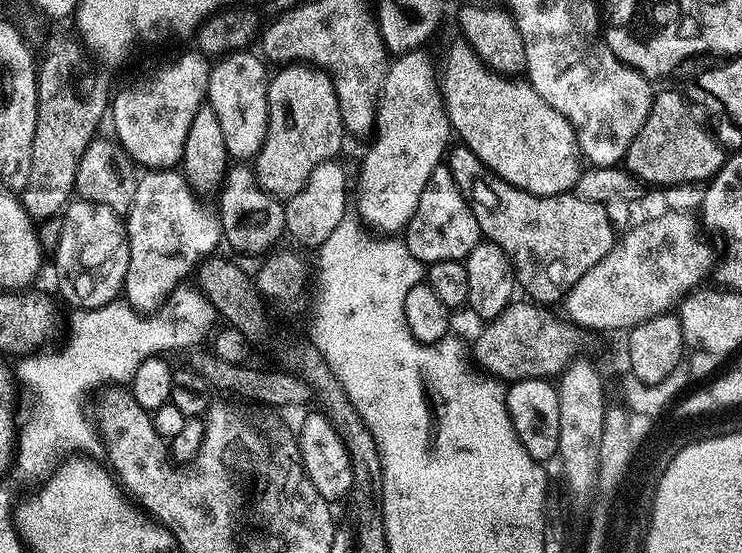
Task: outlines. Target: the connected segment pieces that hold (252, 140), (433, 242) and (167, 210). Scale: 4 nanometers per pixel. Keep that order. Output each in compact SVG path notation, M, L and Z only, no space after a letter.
M252 50L229 52L227 56L217 59L212 64L208 83L207 107L218 114L218 126L222 126L222 142L226 142L228 155L236 162L255 161L266 138L270 68L254 53Z
M446 166L435 168L430 174L418 200L417 209L414 210L407 227L403 229L402 239L410 254L414 254L414 258L418 258L425 266L447 260L465 261L474 246L482 242L478 218L474 218L467 195L458 190Z
M148 170L136 181L134 202L126 214L130 262L126 266L123 299L135 312L151 314L159 312L175 288L181 287L188 275L195 273L199 265L217 251L222 244L220 222L215 211L207 212L200 205L197 193L188 185L188 179L180 170Z

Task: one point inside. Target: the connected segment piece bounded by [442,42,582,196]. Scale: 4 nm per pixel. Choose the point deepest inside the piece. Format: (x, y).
(508, 126)

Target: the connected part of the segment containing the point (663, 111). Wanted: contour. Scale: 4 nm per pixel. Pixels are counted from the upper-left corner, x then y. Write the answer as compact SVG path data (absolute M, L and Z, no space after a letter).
M660 91L653 95L652 105L646 114L646 122L642 122L642 130L638 130L634 142L630 142L630 150L624 155L623 167L645 185L646 183L662 184L661 186L682 183L703 185L716 176L724 165L726 159L724 145L707 127L704 129L696 121L697 113L681 93L680 96L676 92Z

